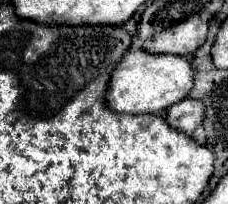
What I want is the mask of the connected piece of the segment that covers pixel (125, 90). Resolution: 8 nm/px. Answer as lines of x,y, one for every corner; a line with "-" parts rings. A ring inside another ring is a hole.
135,40
125,52
125,56
117,62
109,76
109,88
105,94
107,106
119,114
161,114
171,104
183,100
193,88
193,64
191,58
185,56
167,56
167,54
149,54

